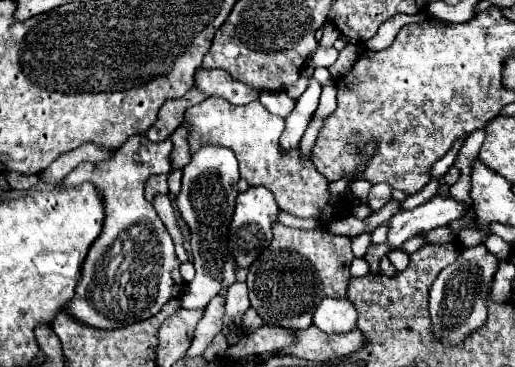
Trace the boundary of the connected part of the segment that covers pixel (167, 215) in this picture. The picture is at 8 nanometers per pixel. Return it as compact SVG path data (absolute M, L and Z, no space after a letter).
M162 194L162 196L156 196L154 198L154 208L160 216L160 220L164 222L164 226L168 228L172 240L174 240L174 246L176 246L176 256L180 262L188 262L188 252L184 248L184 238L182 238L182 230L178 226L178 216L176 216L176 210L172 206L172 200Z

